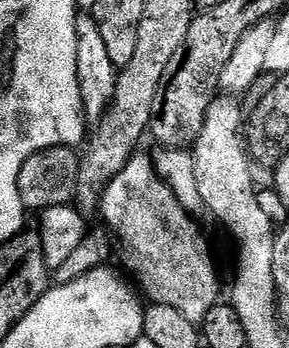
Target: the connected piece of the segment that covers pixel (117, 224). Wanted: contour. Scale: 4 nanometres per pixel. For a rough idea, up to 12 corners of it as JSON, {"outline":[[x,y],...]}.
{"outline":[[135,154],[100,216],[145,299],[201,325],[220,300],[193,215]]}

